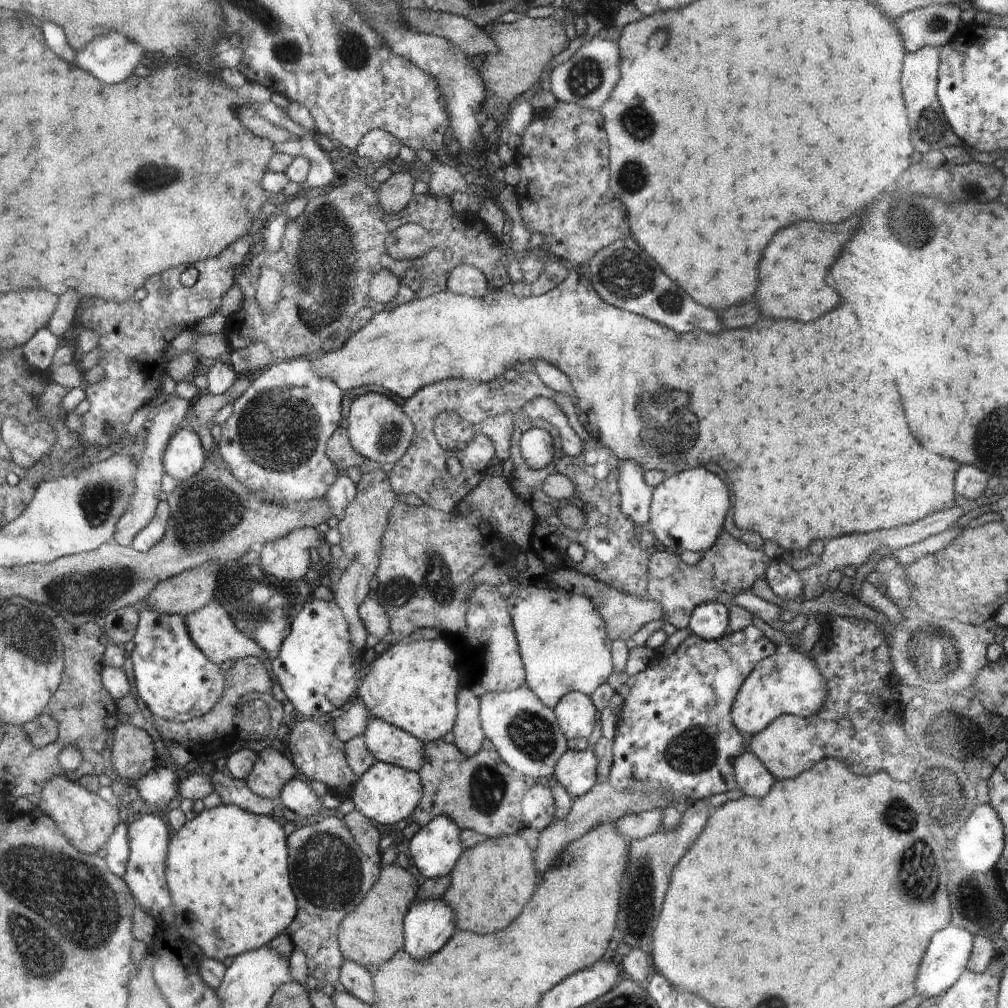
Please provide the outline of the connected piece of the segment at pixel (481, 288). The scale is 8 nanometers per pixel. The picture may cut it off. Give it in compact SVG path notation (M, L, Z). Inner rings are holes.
M461 264L450 271L447 278L448 290L457 295L466 295L482 298L486 295L487 277L479 268L472 265Z

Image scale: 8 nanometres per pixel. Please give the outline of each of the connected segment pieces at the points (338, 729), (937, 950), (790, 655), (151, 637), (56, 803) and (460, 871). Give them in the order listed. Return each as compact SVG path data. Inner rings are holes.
M361 701L351 704L344 713L333 722L335 733L343 743L357 736L363 736L367 724L371 721L371 714Z
M954 923L948 928L940 929L932 935L932 948L928 949L928 960L924 960L924 972L920 972L920 995L922 999L943 995L948 988L954 986L959 976L966 971L973 950L974 937Z
M796 648L789 652L774 652L764 659L764 664L752 673L752 680L744 684L744 692L740 692L740 700L735 700L732 716L735 717L736 728L745 732L746 737L764 731L780 715L809 717L822 710L826 704L827 681L813 658Z
M149 600L137 606L141 612L139 631L134 640L135 650L131 656L134 660L135 678L139 696L146 702L149 713L156 717L178 722L193 721L212 712L223 702L227 691L227 672L203 651L191 635L186 616L161 613L152 609Z
M69 773L54 775L48 781L38 803L44 813L56 820L67 839L89 855L104 854L111 836L122 823L118 802L104 800L100 794L90 792L80 781L72 779Z
M520 836L487 837L469 849L464 849L452 871L451 883L443 894L458 916L458 929L477 935L488 935L506 928L518 918L522 908L536 888L534 856Z

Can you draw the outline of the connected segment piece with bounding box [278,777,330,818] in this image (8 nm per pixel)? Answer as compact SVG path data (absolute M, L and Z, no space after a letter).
M292 777L282 785L278 798L282 807L288 807L303 818L308 816L313 818L323 810L322 806L330 802L317 796L307 780L296 777Z

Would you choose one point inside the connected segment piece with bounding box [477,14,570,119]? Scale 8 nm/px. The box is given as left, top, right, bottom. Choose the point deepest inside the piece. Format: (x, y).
(525, 46)

